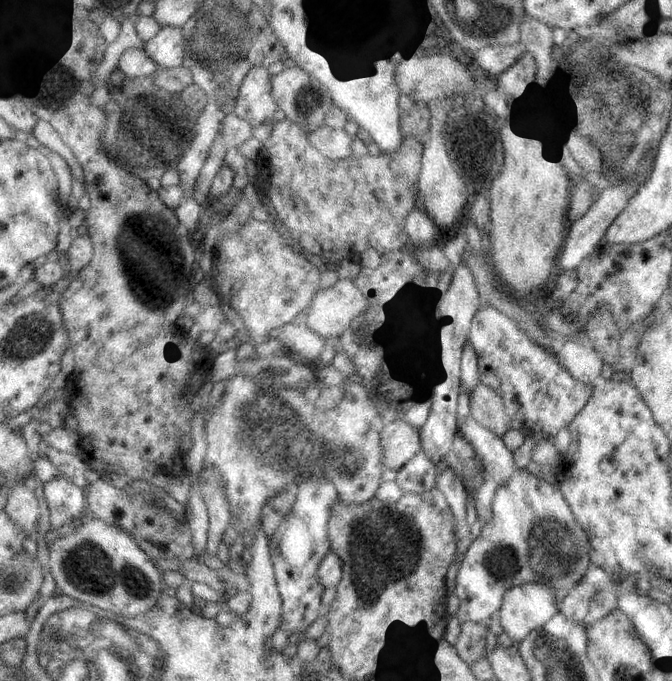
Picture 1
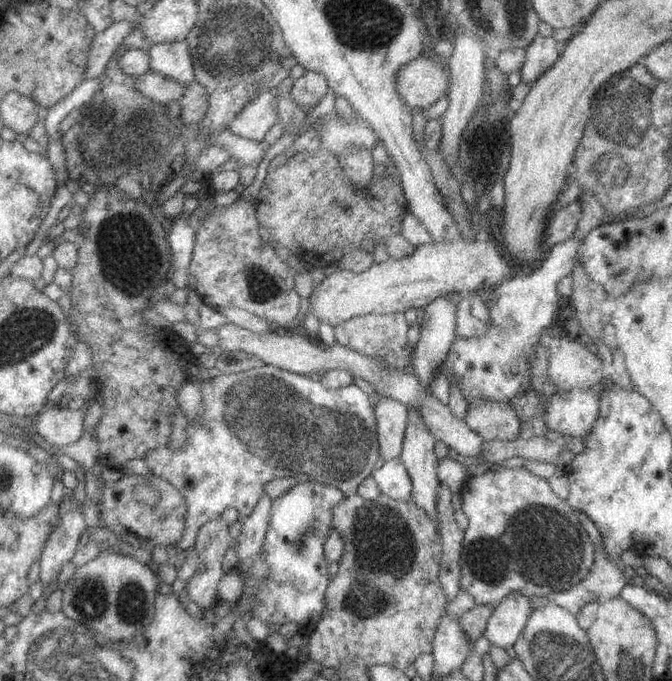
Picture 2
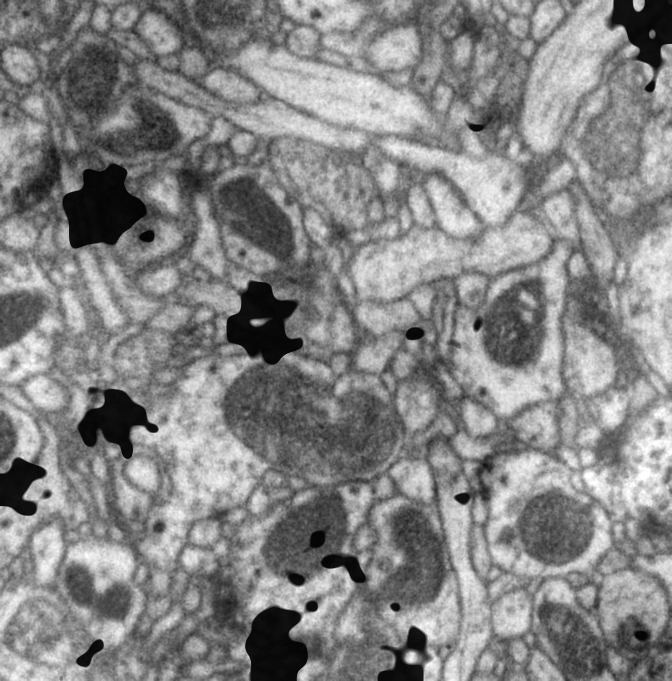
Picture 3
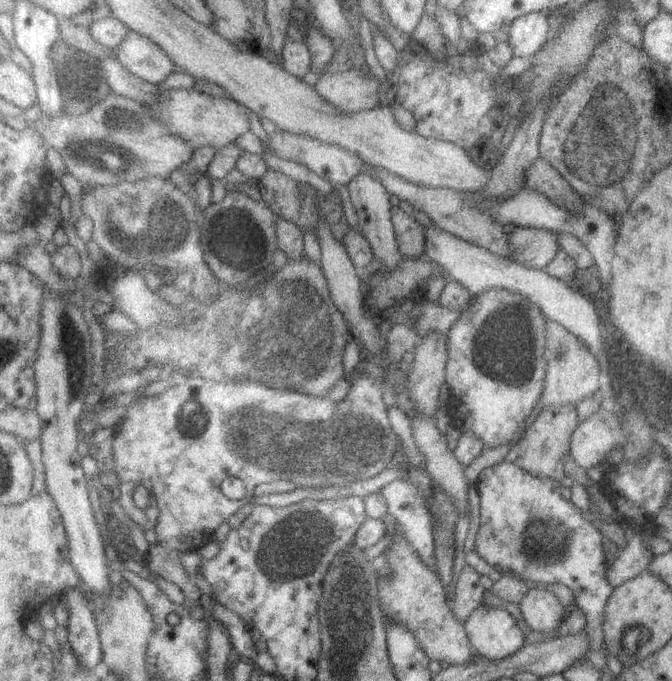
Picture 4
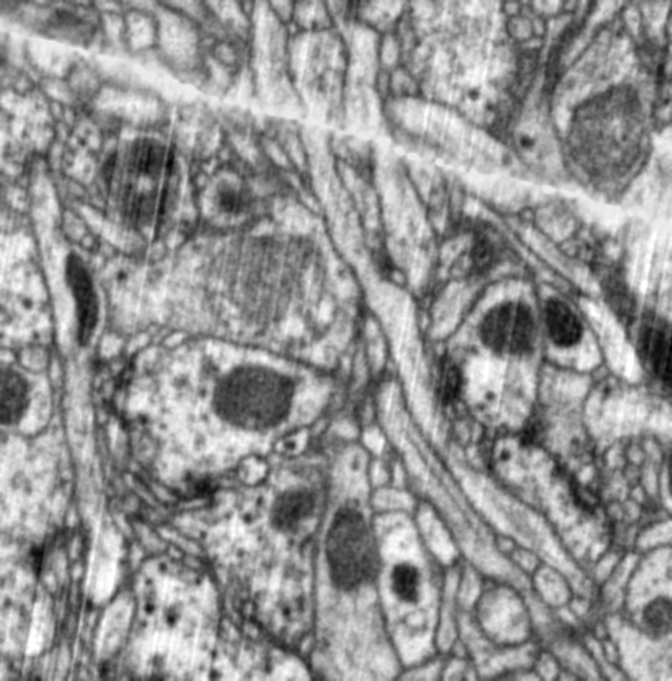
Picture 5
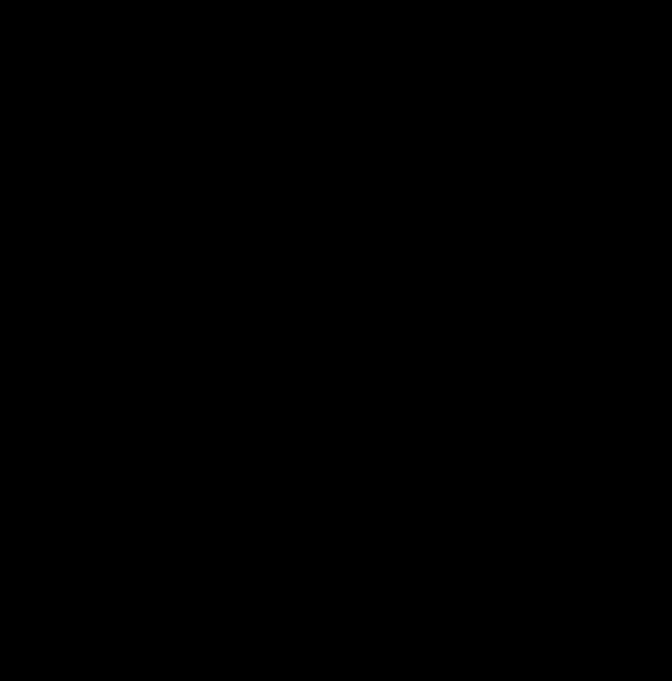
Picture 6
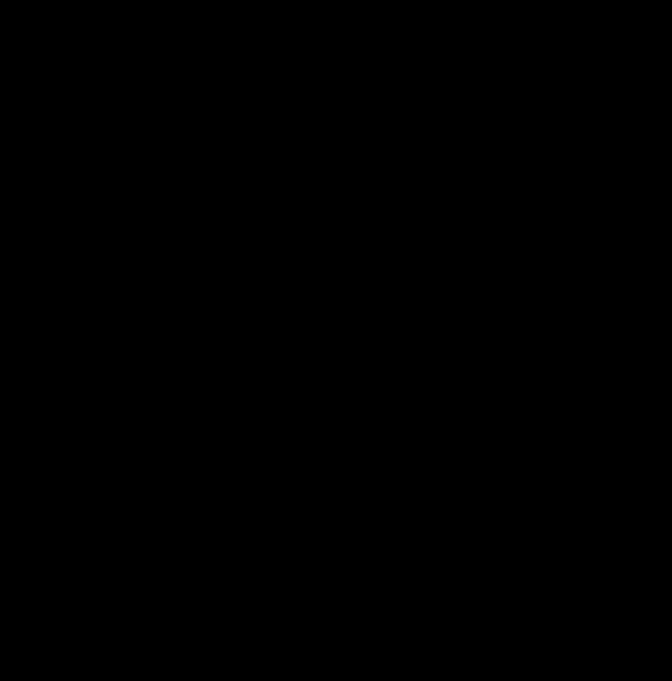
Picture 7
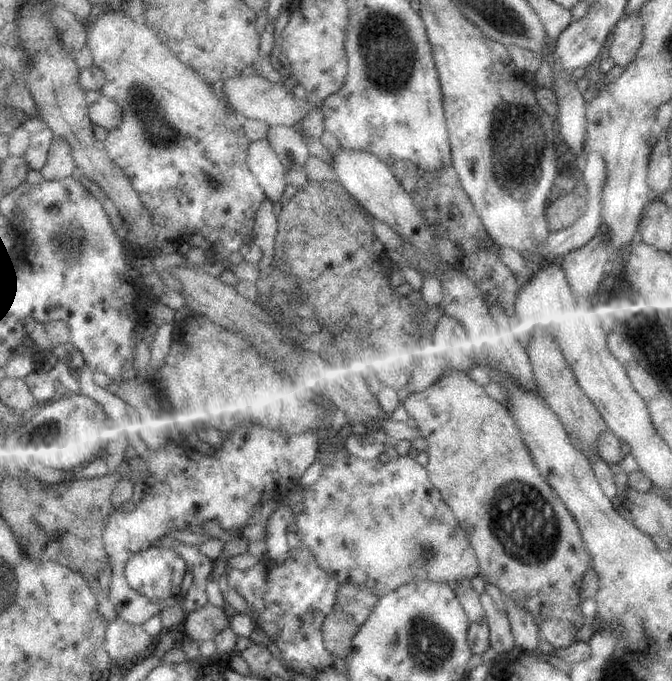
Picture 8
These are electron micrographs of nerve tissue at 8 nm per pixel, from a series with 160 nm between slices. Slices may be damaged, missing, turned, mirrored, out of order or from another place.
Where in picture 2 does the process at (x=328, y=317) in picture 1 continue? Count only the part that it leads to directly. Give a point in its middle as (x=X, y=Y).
(x=434, y=269)

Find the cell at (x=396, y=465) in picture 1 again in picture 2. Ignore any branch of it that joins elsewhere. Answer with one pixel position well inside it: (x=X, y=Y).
(x=391, y=418)

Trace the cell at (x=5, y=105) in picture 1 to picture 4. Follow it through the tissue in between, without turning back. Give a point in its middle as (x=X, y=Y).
(x=9, y=80)

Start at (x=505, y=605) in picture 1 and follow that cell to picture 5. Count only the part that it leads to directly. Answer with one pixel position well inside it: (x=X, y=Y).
(x=500, y=613)

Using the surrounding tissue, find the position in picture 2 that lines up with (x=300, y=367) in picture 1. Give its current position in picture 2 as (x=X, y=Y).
(x=296, y=363)

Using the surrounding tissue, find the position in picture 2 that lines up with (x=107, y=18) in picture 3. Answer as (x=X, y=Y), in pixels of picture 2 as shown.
(x=111, y=58)

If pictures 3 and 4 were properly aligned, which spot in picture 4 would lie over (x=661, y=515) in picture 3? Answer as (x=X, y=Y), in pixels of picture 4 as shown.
(x=650, y=525)

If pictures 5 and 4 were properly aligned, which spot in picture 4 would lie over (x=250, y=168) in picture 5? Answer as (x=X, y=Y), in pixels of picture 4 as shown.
(x=250, y=206)

